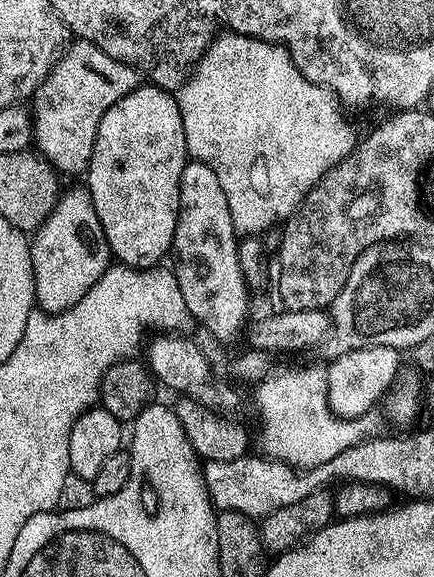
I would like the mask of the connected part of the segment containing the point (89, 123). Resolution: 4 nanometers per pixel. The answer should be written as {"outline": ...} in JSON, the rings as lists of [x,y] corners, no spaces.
{"outline":[[[74,41],[64,54],[54,63],[49,75],[41,81],[41,87],[31,99],[35,113],[35,146],[42,158],[48,159],[53,166],[65,176],[68,174],[84,175],[89,168],[91,152],[95,148],[95,136],[99,132],[99,120],[103,120],[103,112],[111,108],[123,96],[136,89],[139,75],[133,66],[116,62],[107,52],[95,48],[90,42]]]}

